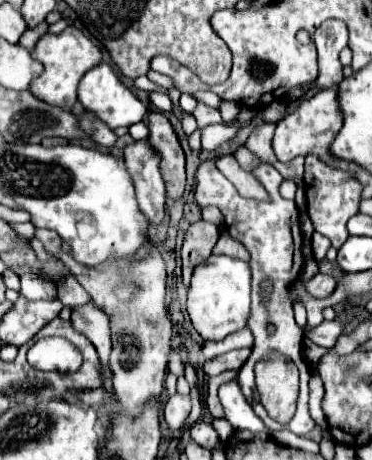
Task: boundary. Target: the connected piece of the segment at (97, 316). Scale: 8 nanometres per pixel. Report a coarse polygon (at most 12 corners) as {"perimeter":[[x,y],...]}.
{"perimeter":[[97,306],[73,310],[73,328],[85,334],[101,360],[103,390],[111,396],[111,320]]}

